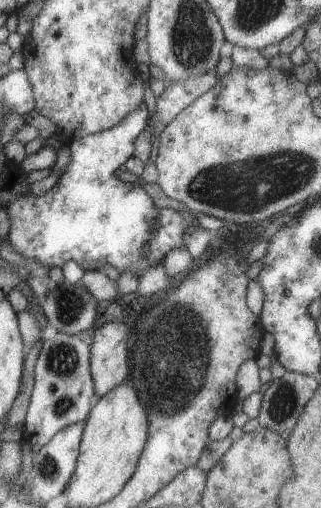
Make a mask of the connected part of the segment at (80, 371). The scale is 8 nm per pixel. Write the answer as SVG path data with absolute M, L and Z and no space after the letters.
M47 328L42 335L42 348L34 369L34 388L24 419L25 431L23 431L23 441L29 442L35 449L44 446L59 430L86 420L96 400L94 381L90 372L90 346L83 342L79 335L70 336L55 329Z

